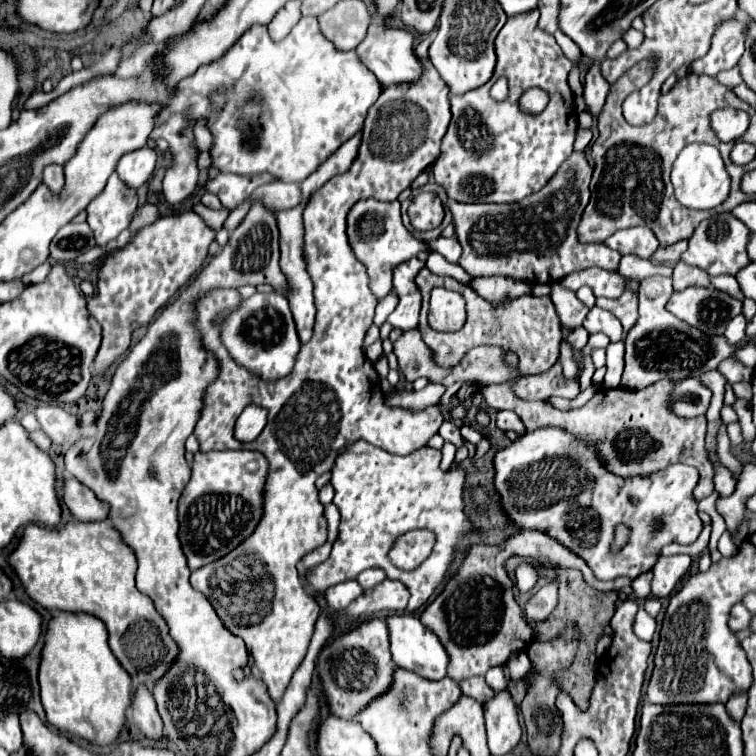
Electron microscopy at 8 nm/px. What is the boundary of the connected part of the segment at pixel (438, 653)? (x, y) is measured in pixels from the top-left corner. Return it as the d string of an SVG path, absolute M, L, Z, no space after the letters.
M400 613L400 615L388 615L384 621L388 623L388 633L390 633L390 653L398 667L416 671L418 675L432 679L432 681L446 677L448 655L442 649L442 643L438 641L438 637L430 629L426 629L418 617Z

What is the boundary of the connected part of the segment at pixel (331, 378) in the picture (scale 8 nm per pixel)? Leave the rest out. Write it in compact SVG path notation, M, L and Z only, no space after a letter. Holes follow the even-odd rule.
M422 59L422 63L426 69L424 81L418 81L418 85L402 85L402 83L390 85L382 91L382 95L370 107L370 113L364 121L364 129L362 129L364 137L362 137L360 153L354 159L352 167L346 173L326 181L304 207L302 213L304 229L306 229L304 259L306 259L308 273L314 281L316 323L314 323L312 339L300 347L294 369L278 381L264 381L260 377L254 377L252 371L238 365L230 357L228 349L220 339L220 331L218 331L220 327L216 321L226 319L242 303L242 297L236 289L216 289L214 293L202 297L198 303L198 331L202 333L204 345L220 359L220 377L214 385L210 385L206 395L206 407L202 409L202 417L194 429L194 435L200 443L200 451L214 451L214 449L260 451L268 459L268 477L262 491L262 519L256 525L254 533L246 537L228 555L220 557L218 561L212 561L212 565L194 571L190 575L190 583L196 591L206 595L206 599L212 603L214 611L218 613L226 629L244 639L250 651L250 665L254 677L268 687L268 695L274 701L282 697L294 671L302 663L314 633L314 623L320 615L320 605L306 593L306 589L302 589L302 581L298 579L298 571L296 571L296 563L306 553L310 553L312 549L316 549L326 541L326 521L322 517L324 507L318 501L318 489L314 485L316 479L322 473L328 473L330 467L334 467L336 457L358 439L364 439L389 453L408 455L426 445L444 423L444 417L436 405L420 413L410 413L402 409L394 411L384 405L378 373L364 353L364 335L368 327L374 323L374 309L378 299L370 291L366 265L356 259L354 251L348 245L348 235L346 235L346 215L356 201L366 197L374 197L382 201L398 199L398 195L410 187L412 179L418 173L422 173L426 167L430 167L440 155L440 141L450 123L450 103L448 103L450 89L440 79L438 71L430 65L430 61ZM248 405L260 405L268 409L268 423L252 443L240 443L234 437L234 423Z

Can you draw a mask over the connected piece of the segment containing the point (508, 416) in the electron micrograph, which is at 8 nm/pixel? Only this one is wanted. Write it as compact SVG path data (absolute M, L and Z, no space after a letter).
M498 411L498 415L496 415L496 425L498 425L498 429L502 429L502 431L516 431L516 433L520 435L526 433L523 422L513 411Z

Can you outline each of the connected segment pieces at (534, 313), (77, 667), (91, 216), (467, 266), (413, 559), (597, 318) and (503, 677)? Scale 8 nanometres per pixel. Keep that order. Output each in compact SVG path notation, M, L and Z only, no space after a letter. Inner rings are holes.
M422 269L416 275L416 285L422 293L422 311L420 311L420 327L418 329L420 329L426 345L434 349L434 355L440 363L456 363L464 353L468 353L472 347L480 347L480 345L494 345L494 347L502 347L504 351L506 349L512 351L518 357L518 373L522 373L522 375L544 373L558 361L560 317L558 317L556 307L548 295L544 295L544 297L524 295L524 297L510 301L510 305L492 307L486 301L482 301L482 297L478 297L468 285L464 285L452 277L438 277L438 275L430 273L428 269ZM434 287L458 291L466 299L468 317L466 317L466 325L460 331L438 333L438 331L430 329L430 325L426 321L426 313L428 313L430 291Z
M66 611L52 615L44 635L44 647L40 651L38 683L40 683L40 701L44 705L46 719L50 725L54 725L64 733L84 737L90 743L98 745L108 745L118 737L126 721L126 707L132 701L132 683L126 669L122 669L122 665L108 647L106 627L94 615L66 613Z
M112 173L104 191L86 207L88 225L94 231L98 245L106 245L116 239L130 223L130 213L138 207L136 189L128 187L118 173Z
M574 151L558 169L558 173L534 195L516 201L516 203L456 203L450 201L450 211L454 215L454 227L456 237L462 245L462 257L460 267L470 275L508 275L522 279L530 285L536 283L556 283L570 275L572 271L580 271L586 267L602 267L606 271L618 271L620 253L614 249L608 249L604 243L580 243L576 237L576 227L582 217L584 207L590 199L590 177L592 167L584 153Z
M406 531L394 541L388 557L394 567L412 571L424 563L432 547L434 547L434 535L430 531Z
M592 307L584 321L586 321L588 333L606 333L610 337L610 341L620 341L622 339L622 325L620 325L620 321L606 309Z
M502 665L502 667L494 667L494 669L490 669L488 673L486 673L486 683L490 685L490 689L492 691L504 691L506 687L508 687L508 683L510 683L510 671L508 671L508 667L506 665Z

